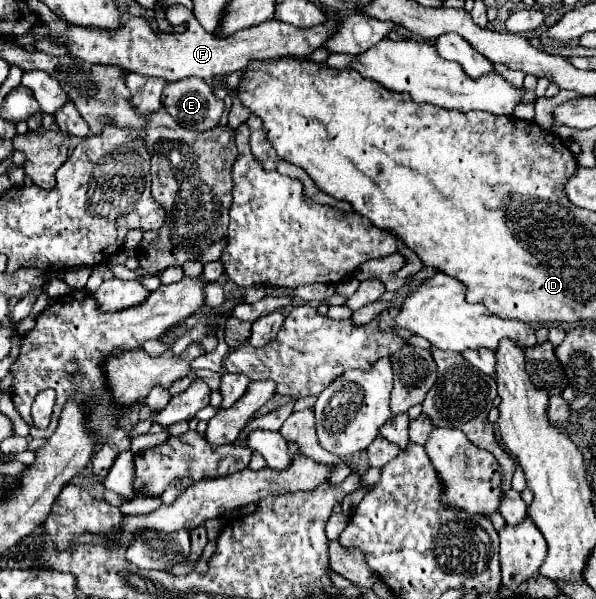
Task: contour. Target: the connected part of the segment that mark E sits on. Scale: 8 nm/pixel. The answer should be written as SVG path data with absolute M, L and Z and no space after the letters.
M200 78L170 82L164 88L162 104L180 126L190 130L214 128L224 112L224 102L214 98L212 86Z

